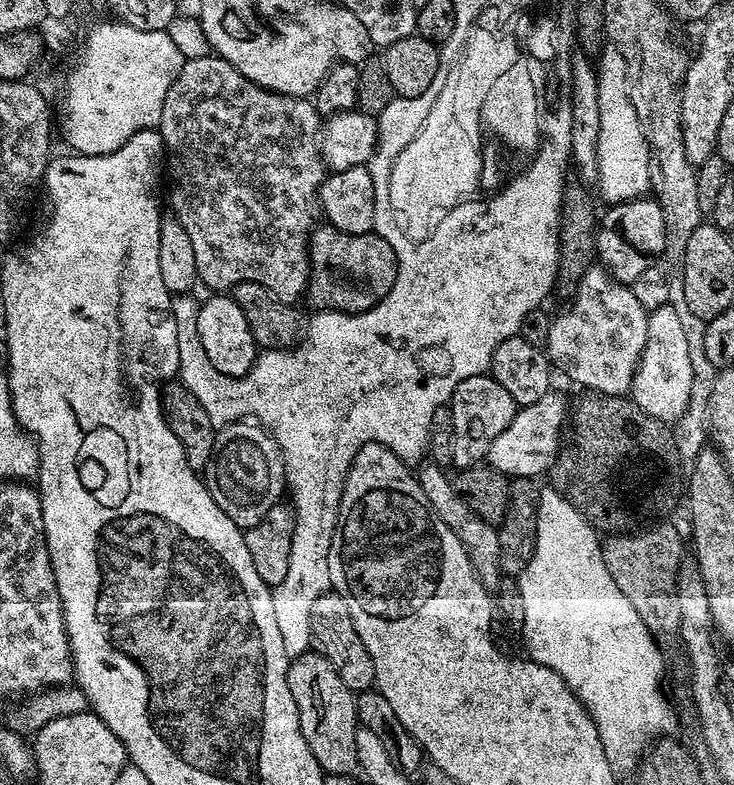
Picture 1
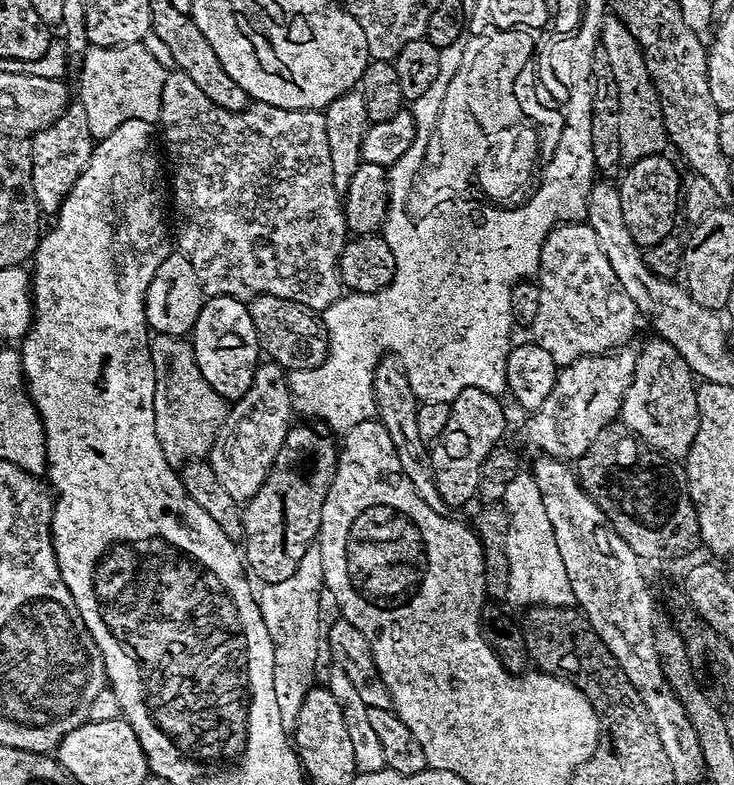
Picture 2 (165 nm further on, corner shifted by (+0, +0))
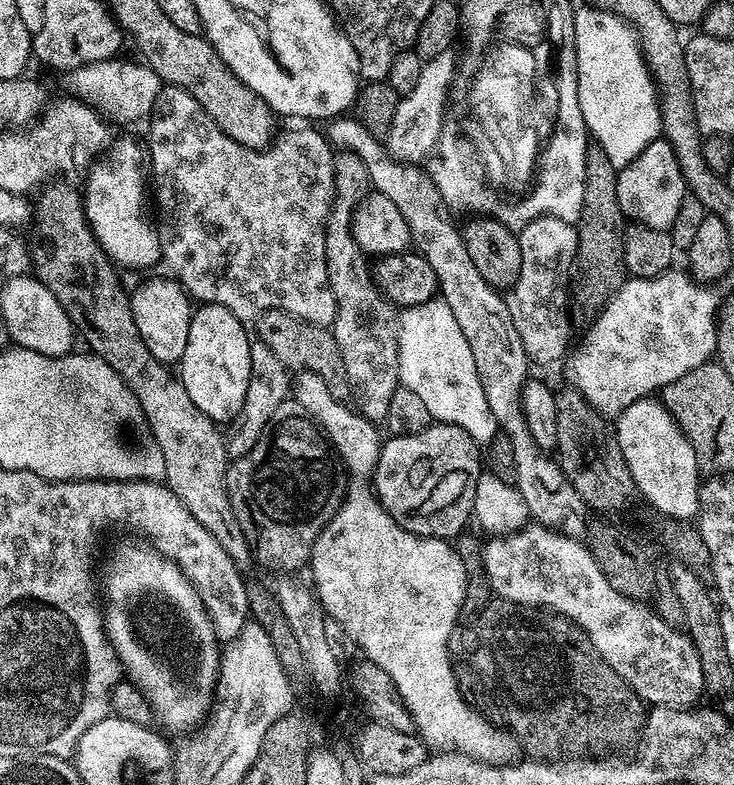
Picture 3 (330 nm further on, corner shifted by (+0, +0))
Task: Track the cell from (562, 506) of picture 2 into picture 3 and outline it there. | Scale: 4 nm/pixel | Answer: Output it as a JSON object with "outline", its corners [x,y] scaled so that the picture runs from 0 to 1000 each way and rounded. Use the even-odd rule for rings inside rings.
{"outline":[[[714,548],[708,553],[691,555],[695,568],[700,568],[700,594],[703,610],[700,620],[708,627],[719,646],[719,656],[729,666],[740,668],[744,673],[763,679],[764,683],[796,685],[802,682],[801,655],[804,647],[792,641],[786,628],[775,619],[768,606],[763,605],[762,590],[741,577],[738,567],[730,562],[732,552],[726,548]]]}

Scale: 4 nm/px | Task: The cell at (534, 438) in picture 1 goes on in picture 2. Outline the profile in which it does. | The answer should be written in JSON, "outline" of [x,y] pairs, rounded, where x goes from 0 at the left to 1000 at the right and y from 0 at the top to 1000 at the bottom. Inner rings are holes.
{"outline":[[[856,446],[846,447],[843,451],[796,454],[779,464],[767,465],[759,473],[753,496],[744,503],[737,520],[726,524],[714,540],[714,550],[719,554],[721,563],[732,571],[732,577],[770,589],[783,589],[793,578],[798,578],[804,563],[809,563],[809,558],[815,558],[819,548],[827,545],[843,531],[845,513],[850,511],[850,503],[858,492],[861,473],[865,469],[866,460],[862,450],[856,450]]]}

